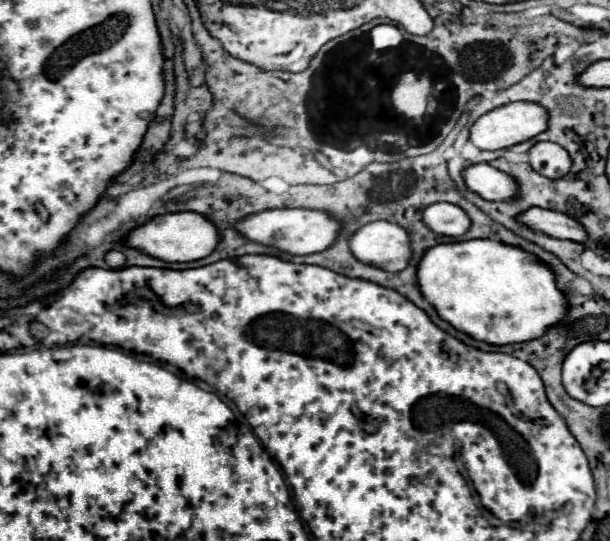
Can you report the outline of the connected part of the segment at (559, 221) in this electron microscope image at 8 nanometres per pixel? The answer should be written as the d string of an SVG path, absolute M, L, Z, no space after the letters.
M530 207L522 213L518 213L516 221L530 227L532 231L540 231L548 237L584 243L584 229L580 229L580 225L576 225L576 221L572 221L572 217L564 217L564 213Z

